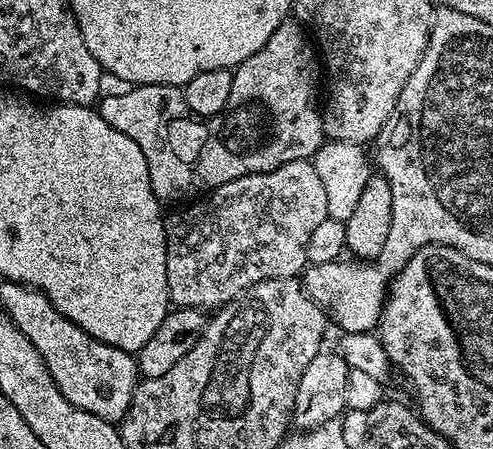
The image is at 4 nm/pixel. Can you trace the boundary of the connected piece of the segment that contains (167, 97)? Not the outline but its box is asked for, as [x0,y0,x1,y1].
[96,18,324,202]

